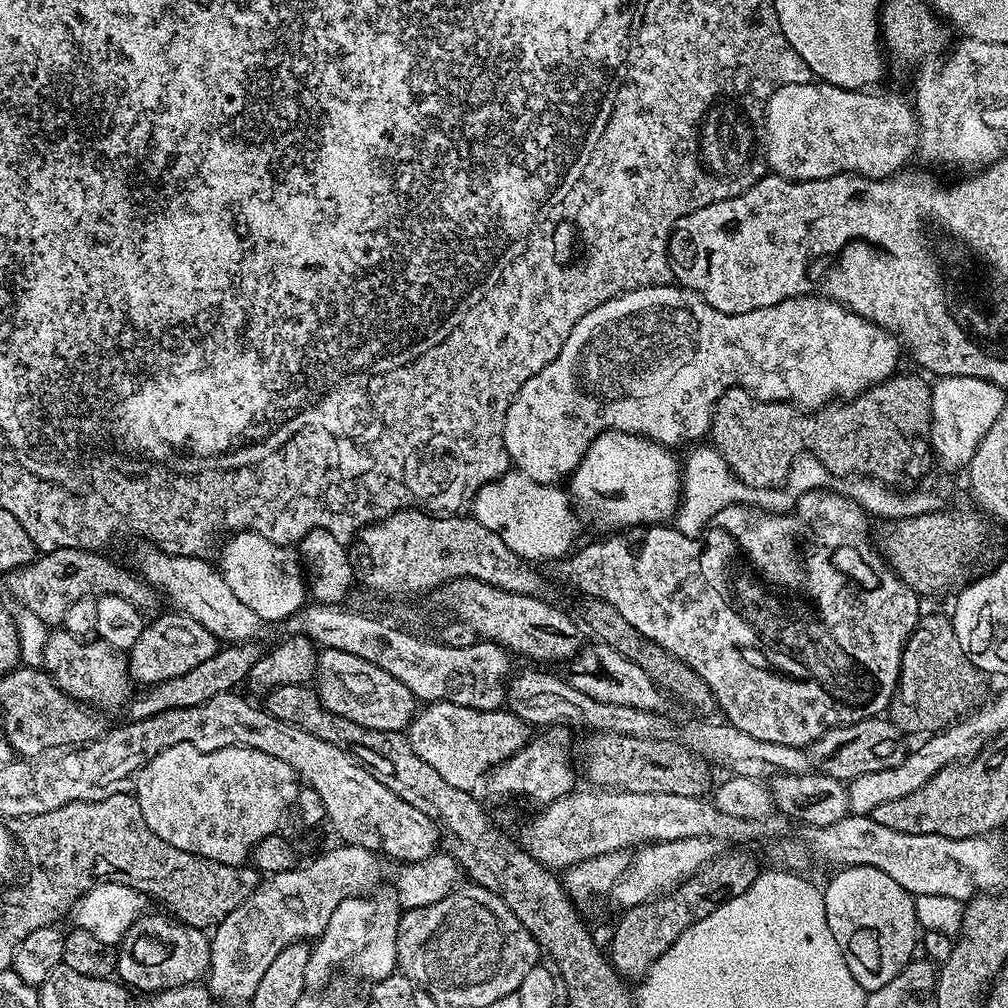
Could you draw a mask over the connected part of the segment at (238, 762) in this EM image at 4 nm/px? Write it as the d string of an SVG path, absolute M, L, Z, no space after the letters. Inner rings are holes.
M179 744L162 750L137 774L134 795L138 806L142 806L146 826L162 842L223 864L244 864L267 835L281 831L280 823L288 811L293 811L301 787L296 771L289 764L257 748L237 746L203 752L192 744Z

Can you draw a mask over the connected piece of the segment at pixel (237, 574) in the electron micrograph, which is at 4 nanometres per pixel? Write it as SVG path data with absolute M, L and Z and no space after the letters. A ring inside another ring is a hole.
M240 530L229 536L232 537L220 552L218 571L234 590L235 597L250 606L250 610L254 610L264 622L284 622L299 612L306 604L306 576L301 561L295 555L292 557L285 545L270 542L257 532Z

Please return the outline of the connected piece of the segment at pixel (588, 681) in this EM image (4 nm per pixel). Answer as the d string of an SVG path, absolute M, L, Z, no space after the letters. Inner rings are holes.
M594 642L592 646L585 645L571 661L570 674L567 680L575 688L596 701L612 703L612 705L624 705L637 710L661 711L663 691L652 679L630 659L608 647L601 642Z

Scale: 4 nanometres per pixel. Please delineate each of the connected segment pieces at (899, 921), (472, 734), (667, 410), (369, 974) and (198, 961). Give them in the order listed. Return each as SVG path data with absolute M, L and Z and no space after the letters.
M857 864L841 867L837 872L840 873L829 882L828 888L823 889L826 906L824 920L830 922L830 930L850 966L850 974L858 978L865 993L870 993L878 990L879 987L886 986L913 959L912 951L918 948L916 901L911 892L902 890L902 886L898 886L898 882L890 878L890 874L877 868L867 868Z
M437 700L429 701L416 712L406 735L414 752L436 769L447 784L473 793L493 766L527 744L532 730L508 708L474 710L473 707Z
M654 284L645 288L634 288L626 292L621 292L618 296L613 296L611 300L607 300L602 306L598 306L594 310L587 312L582 319L580 319L574 327L570 330L570 338L566 338L566 342L562 346L562 350L554 358L554 362L550 362L545 366L541 372L534 374L534 378L527 380L518 390L518 394L514 398L514 402L510 406L510 410L506 414L506 422L504 423L504 445L508 451L509 461L524 475L529 476L531 480L536 484L556 484L560 482L560 479L571 477L574 469L580 464L581 458L586 454L586 450L590 446L590 442L594 442L594 438L598 438L604 432L617 431L617 432L632 432L635 436L646 436L650 440L657 440L659 444L665 446L676 446L679 440L696 440L692 442L700 442L702 438L705 439L709 435L709 428L712 420L712 408L715 406L717 398L722 395L725 388L738 386L745 388L747 391L755 394L758 399L764 400L779 400L786 404L792 404L803 410L815 410L823 408L829 402L835 401L837 398L851 398L856 396L857 393L863 392L869 385L874 385L879 382L883 382L889 376L897 371L898 366L896 363L900 360L900 352L902 356L902 345L893 336L892 333L887 332L885 328L880 327L872 320L867 320L864 316L859 316L858 313L852 312L849 308L845 308L844 305L839 304L836 300L830 300L827 296L790 296L788 299L778 302L772 306L766 306L765 308L758 308L753 312L739 312L738 314L726 314L725 312L716 312L714 306L709 304L701 298L697 292L691 292L688 288L683 286L673 286L672 284Z
M379 892L346 898L346 902L340 903L334 914L330 914L326 930L311 947L305 976L309 989L323 989L334 972L344 966L356 968L360 975L372 982L395 973L399 961L397 934L402 905L395 895L392 897Z
M148 912L138 917L119 943L115 971L133 991L155 994L182 984L199 983L208 972L210 948L211 939L203 929Z

